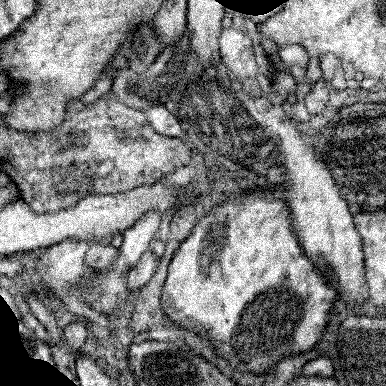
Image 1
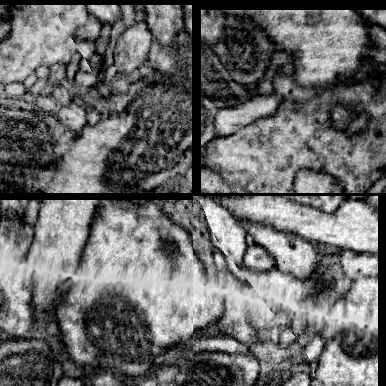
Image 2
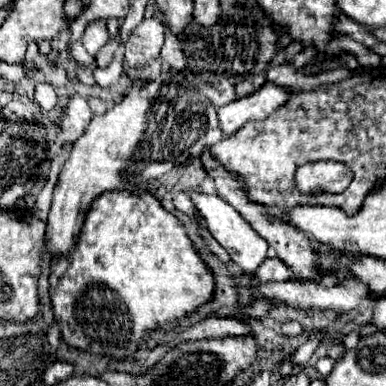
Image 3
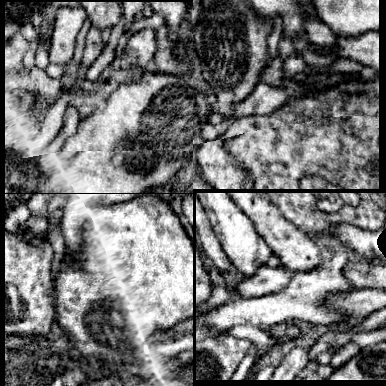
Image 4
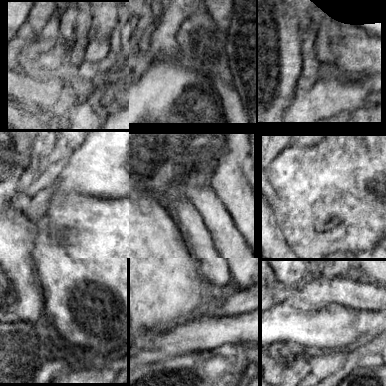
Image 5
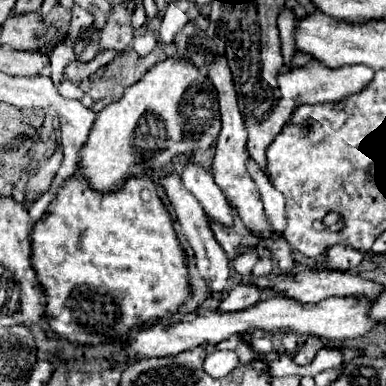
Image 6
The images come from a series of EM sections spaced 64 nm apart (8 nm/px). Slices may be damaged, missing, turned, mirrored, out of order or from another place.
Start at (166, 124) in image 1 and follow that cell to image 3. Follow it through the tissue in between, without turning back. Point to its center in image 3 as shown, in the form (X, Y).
(270, 98)

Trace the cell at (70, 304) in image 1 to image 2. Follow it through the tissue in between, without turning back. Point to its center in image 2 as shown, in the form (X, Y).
(292, 255)

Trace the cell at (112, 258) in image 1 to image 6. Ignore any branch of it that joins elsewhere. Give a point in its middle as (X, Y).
(242, 297)

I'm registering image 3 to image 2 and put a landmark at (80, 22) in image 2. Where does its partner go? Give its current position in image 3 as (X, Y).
(87, 13)

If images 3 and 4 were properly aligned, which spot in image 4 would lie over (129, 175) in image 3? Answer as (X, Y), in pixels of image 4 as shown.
(137, 186)

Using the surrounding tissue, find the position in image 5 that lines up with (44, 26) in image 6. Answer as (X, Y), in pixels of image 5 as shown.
(60, 28)

